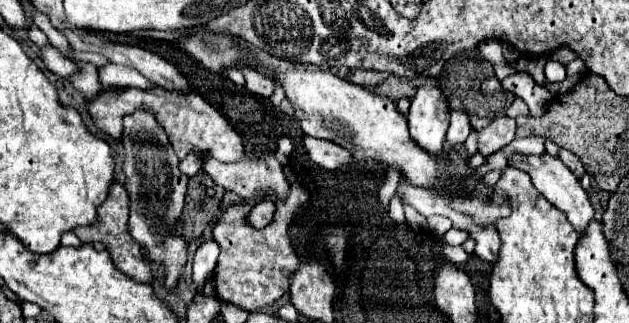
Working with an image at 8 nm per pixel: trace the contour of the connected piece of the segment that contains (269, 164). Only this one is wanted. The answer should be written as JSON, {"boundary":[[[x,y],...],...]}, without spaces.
{"boundary":[[[253,154],[253,156],[243,156],[243,160],[235,162],[235,164],[221,164],[219,160],[215,160],[213,156],[203,158],[203,170],[215,180],[215,184],[219,184],[225,190],[235,192],[239,198],[249,200],[255,194],[269,190],[269,200],[277,202],[277,200],[285,200],[289,194],[289,182],[283,176],[283,168],[281,164],[275,160],[273,154]]]}

